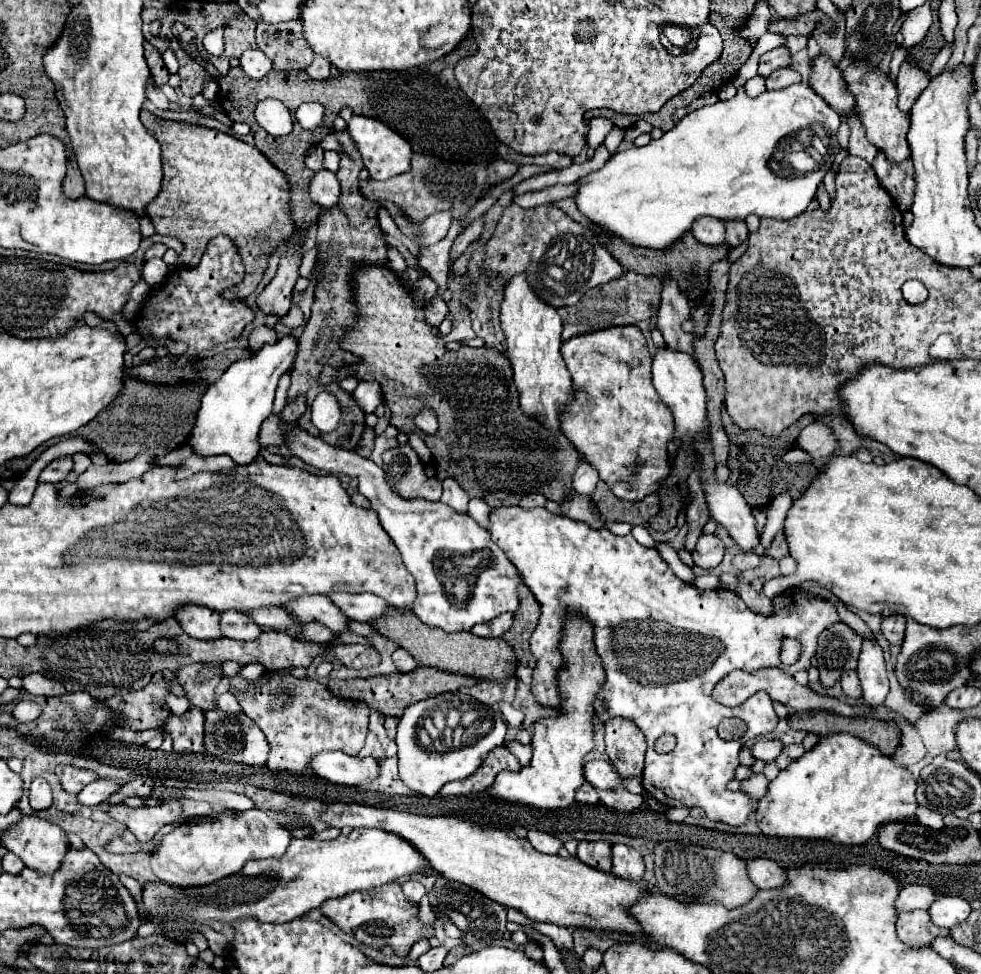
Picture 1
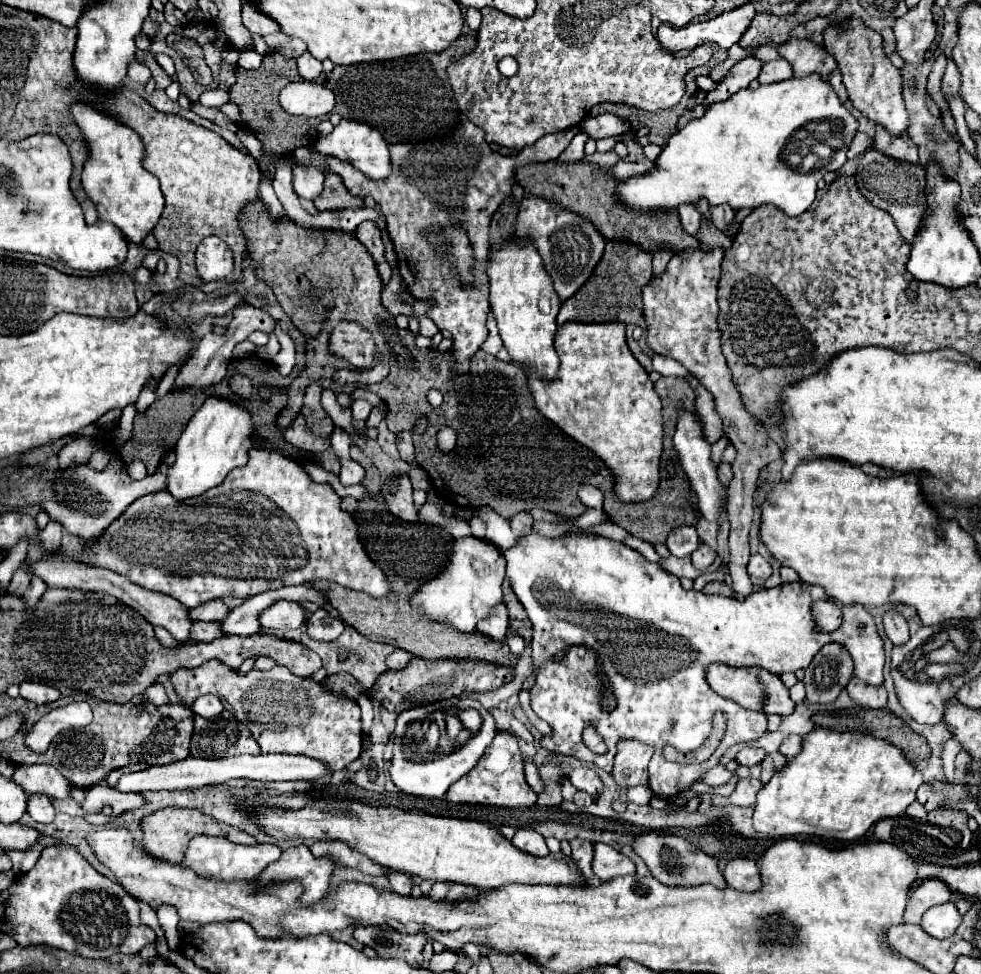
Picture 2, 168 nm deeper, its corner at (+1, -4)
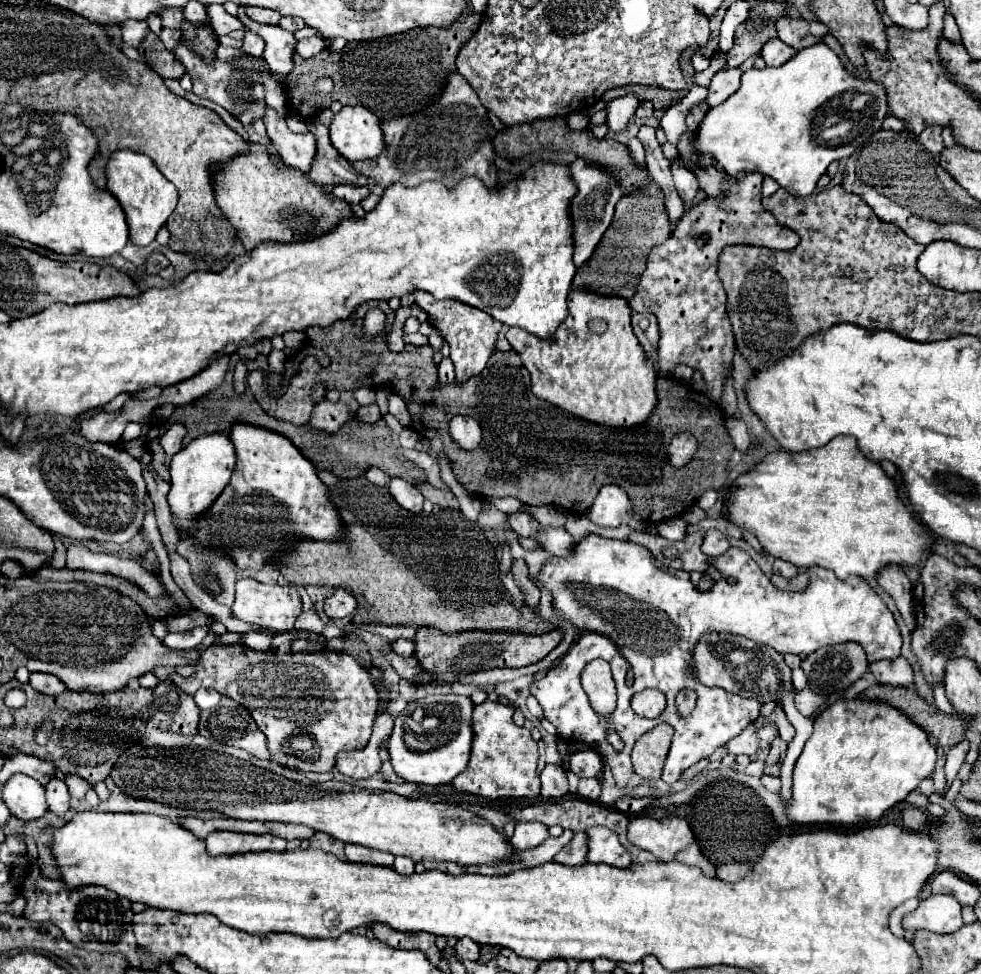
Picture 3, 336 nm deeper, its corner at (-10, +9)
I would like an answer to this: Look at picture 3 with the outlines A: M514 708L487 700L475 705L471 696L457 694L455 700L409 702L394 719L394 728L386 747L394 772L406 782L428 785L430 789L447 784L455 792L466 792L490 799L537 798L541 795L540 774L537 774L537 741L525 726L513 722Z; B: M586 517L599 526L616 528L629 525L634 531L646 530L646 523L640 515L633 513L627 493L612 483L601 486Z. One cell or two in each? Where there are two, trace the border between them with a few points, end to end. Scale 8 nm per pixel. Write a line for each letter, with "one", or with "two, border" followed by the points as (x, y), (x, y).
A: two, border (476, 705), (472, 711), (473, 737), (471, 755), (466, 768), (451, 781), (451, 785)
B: one

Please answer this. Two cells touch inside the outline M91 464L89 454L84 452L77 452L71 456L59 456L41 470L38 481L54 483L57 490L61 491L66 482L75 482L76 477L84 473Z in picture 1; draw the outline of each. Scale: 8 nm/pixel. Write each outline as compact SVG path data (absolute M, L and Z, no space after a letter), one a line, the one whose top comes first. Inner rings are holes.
M77 452L70 456L73 460L74 467L72 469L72 472L66 479L64 479L64 482L56 483L57 490L61 491L64 487L64 484L66 482L75 482L76 477L80 473L84 473L87 468L92 464L91 458L89 457L89 454L85 454L84 452Z
M59 456L50 461L48 465L41 470L38 481L48 483L64 482L64 479L70 475L74 467L73 460L70 456Z

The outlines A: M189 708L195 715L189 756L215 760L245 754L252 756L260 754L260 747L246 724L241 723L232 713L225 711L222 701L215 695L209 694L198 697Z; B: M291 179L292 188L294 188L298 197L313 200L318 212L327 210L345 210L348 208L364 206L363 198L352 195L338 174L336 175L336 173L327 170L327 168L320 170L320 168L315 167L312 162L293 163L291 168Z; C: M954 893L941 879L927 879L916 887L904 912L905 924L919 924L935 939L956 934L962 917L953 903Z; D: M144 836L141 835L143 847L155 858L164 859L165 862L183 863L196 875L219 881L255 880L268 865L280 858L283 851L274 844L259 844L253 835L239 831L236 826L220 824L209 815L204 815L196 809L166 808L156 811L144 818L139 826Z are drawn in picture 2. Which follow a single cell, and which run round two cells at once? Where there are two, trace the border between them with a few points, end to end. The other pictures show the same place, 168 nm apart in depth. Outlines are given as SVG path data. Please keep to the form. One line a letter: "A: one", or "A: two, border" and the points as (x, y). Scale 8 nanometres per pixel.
A: two, border (224, 711), (210, 717), (195, 716)
B: two, border (323, 170), (321, 192), (316, 198), (312, 199)
C: two, border (951, 900), (932, 906), (921, 917), (919, 924)
D: two, border (259, 844), (239, 844), (224, 836), (198, 834), (187, 844), (182, 862)

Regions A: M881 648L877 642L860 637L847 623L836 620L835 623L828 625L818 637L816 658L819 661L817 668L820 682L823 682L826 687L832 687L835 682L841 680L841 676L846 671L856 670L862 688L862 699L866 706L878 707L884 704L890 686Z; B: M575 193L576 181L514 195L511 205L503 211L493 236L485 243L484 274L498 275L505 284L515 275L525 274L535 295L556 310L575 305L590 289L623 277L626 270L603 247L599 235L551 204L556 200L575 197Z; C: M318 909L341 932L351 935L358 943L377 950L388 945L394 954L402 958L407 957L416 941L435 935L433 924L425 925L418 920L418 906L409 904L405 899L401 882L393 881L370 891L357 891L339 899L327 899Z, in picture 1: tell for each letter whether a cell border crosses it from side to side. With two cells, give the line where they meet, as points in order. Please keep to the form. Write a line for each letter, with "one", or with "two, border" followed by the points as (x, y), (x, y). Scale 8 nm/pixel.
A: two, border (864, 639), (858, 654), (856, 669)
B: two, border (511, 202), (518, 204), (522, 208), (533, 208), (537, 205), (550, 204)
C: one

